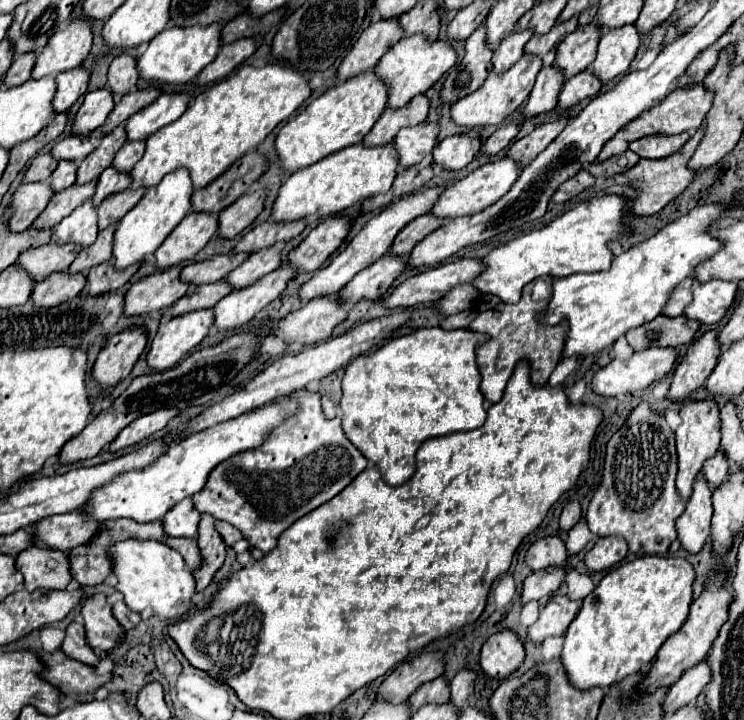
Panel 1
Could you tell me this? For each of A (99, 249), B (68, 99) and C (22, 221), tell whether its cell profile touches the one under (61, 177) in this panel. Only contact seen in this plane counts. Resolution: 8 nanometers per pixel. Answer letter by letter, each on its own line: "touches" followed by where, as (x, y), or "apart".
A: apart
B: apart
C: touches (50, 187)

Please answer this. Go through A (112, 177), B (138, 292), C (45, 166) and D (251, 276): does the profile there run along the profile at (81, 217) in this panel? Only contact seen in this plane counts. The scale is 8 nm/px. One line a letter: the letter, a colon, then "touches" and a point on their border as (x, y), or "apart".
A: touches (92, 204)
B: apart
C: apart
D: apart

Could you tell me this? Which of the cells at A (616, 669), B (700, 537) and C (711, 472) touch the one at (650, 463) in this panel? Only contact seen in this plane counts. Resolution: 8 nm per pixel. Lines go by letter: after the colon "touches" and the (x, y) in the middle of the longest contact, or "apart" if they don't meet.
A: touches (651, 555)
B: touches (676, 520)
C: apart

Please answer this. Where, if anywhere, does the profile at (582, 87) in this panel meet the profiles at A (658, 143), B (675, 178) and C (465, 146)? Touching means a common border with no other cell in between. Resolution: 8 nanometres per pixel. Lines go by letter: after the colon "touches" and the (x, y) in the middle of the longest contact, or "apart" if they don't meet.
A: apart
B: apart
C: apart

